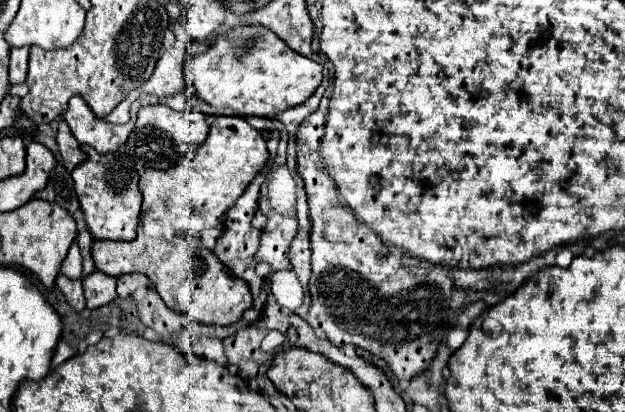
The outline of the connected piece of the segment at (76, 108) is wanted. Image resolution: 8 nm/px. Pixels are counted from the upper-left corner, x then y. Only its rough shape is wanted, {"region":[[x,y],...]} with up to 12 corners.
{"region":[[80,96],[64,120],[74,138],[100,154],[124,146],[134,120],[116,126],[96,118]]}

